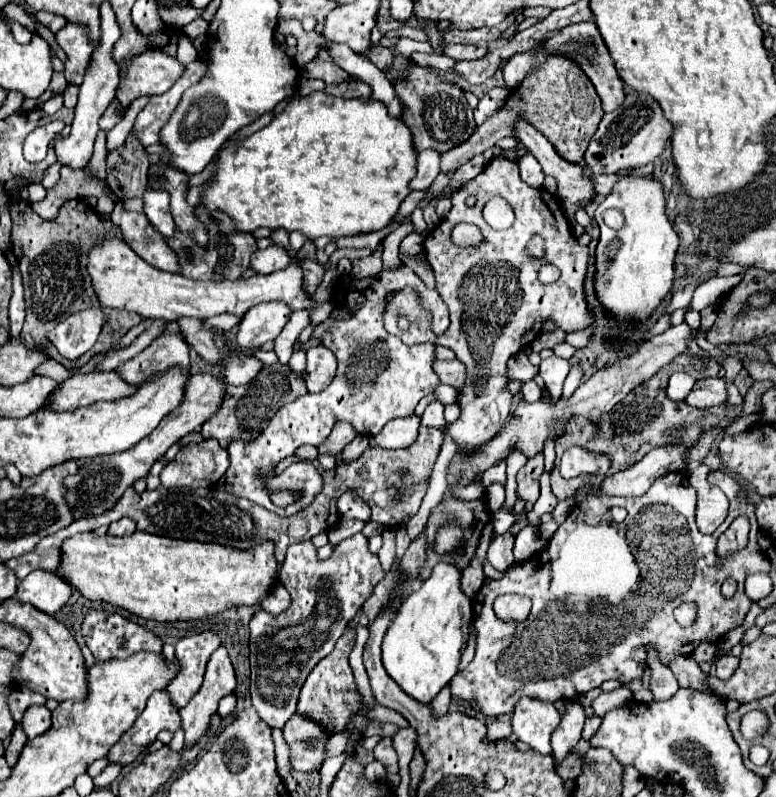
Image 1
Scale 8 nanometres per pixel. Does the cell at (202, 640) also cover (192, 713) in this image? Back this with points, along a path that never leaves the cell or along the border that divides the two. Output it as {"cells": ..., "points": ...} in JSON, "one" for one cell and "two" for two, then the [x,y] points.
{"cells":"two","points":[[179,710],[185,707],[190,702],[190,699],[200,690],[210,655],[215,653],[218,647],[221,646]]}

